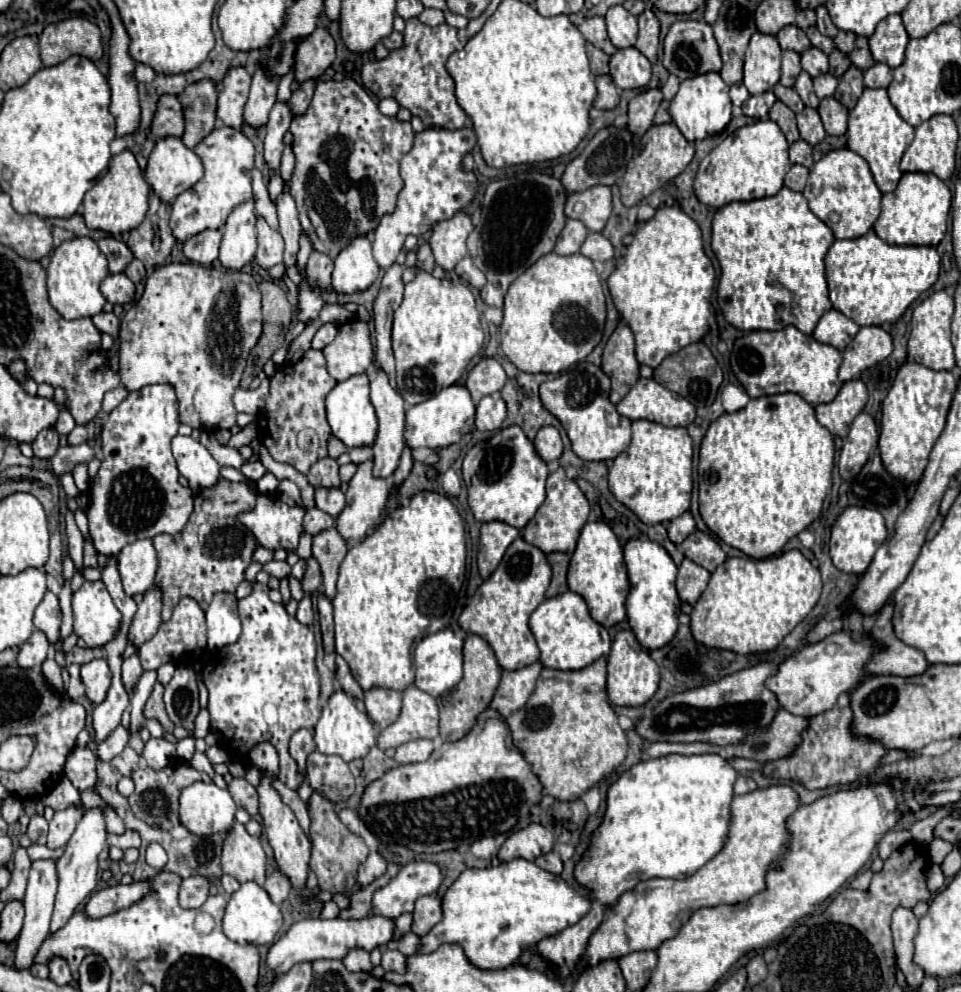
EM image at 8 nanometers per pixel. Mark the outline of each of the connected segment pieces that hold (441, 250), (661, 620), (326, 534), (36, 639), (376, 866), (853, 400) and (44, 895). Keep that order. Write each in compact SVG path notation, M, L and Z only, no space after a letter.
M457 211L451 219L437 221L431 225L429 245L439 267L451 271L467 255L465 239L469 237L471 231L473 223L465 211Z
M637 537L627 541L625 545L625 561L627 561L627 571L629 571L629 581L631 581L631 591L627 597L627 619L637 635L637 641L647 649L661 649L667 645L679 627L679 613L681 613L681 601L675 589L675 577L677 577L677 567L669 553L657 545L655 541L647 537Z
M327 529L313 537L313 557L317 559L321 573L323 573L323 595L333 601L335 597L335 583L337 583L337 569L345 559L347 545L343 537L339 537L337 529Z
M33 631L33 635L21 645L21 651L17 655L17 665L21 669L35 669L41 667L41 663L45 661L47 653L49 653L49 641L47 637L43 637L43 633Z
M371 851L367 861L359 867L359 875L357 875L357 883L361 887L373 883L377 877L381 877L387 871L387 863L383 861L383 857L377 851Z
M851 379L843 383L841 391L831 403L821 403L815 407L817 421L827 427L833 435L845 437L853 419L863 411L867 403L867 387L861 379Z
M45 859L45 861L33 861L31 863L31 873L29 873L27 891L25 891L25 899L23 899L25 923L23 923L23 929L19 933L17 953L15 953L15 967L19 967L19 969L31 967L39 945L45 941L45 937L49 933L49 921L51 921L53 901L55 901L55 893L57 893L57 869L55 869L55 863L57 863L55 859Z

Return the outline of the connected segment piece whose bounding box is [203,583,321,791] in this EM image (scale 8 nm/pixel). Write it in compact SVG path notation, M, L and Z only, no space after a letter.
M255 583L253 593L239 601L243 633L203 669L203 681L209 689L211 731L219 735L219 745L245 763L251 747L269 741L279 753L281 781L297 791L305 775L299 773L287 747L297 729L313 729L321 715L315 637L307 625L291 617L283 603L273 603L267 593L267 585Z

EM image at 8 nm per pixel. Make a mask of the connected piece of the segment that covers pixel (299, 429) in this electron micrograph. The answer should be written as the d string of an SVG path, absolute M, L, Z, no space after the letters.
M309 349L301 361L279 365L271 377L271 393L263 413L257 417L259 443L265 445L275 461L289 463L297 471L307 473L309 467L327 457L327 439L331 427L325 417L325 397L337 385L337 381L327 373L323 351Z

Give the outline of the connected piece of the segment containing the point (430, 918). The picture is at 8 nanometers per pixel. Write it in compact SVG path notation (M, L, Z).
M425 895L417 899L417 913L413 913L413 931L417 935L427 935L433 925L443 919L441 911L441 897L439 895Z

